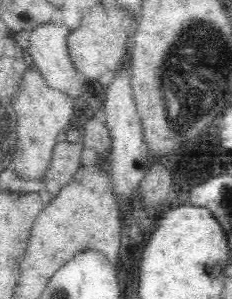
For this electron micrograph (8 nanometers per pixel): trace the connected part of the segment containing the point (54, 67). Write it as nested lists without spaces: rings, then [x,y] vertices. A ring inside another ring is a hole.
[[[54,16],[45,22],[35,25],[29,32],[28,48],[30,57],[38,65],[41,73],[45,76],[46,82],[52,87],[66,90],[72,97],[81,96],[84,80],[75,70],[74,63],[70,57],[68,43],[69,29],[60,24],[58,16]]]

